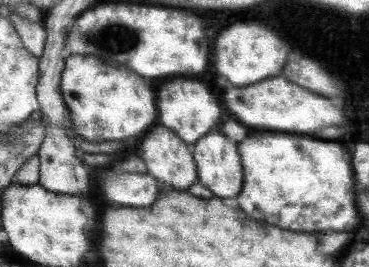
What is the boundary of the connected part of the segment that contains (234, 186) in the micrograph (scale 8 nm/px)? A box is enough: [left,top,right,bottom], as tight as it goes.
[194,129,245,197]

